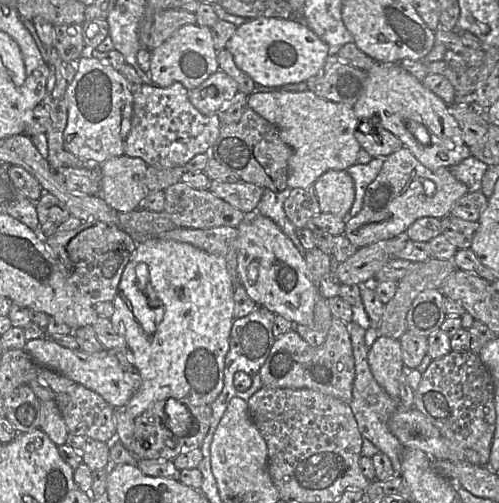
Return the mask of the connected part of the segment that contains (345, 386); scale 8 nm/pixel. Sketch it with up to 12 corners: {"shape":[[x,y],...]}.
{"shape":[[333,317],[311,347],[294,329],[275,338],[259,371],[272,388],[308,388],[349,405],[355,362]]}

